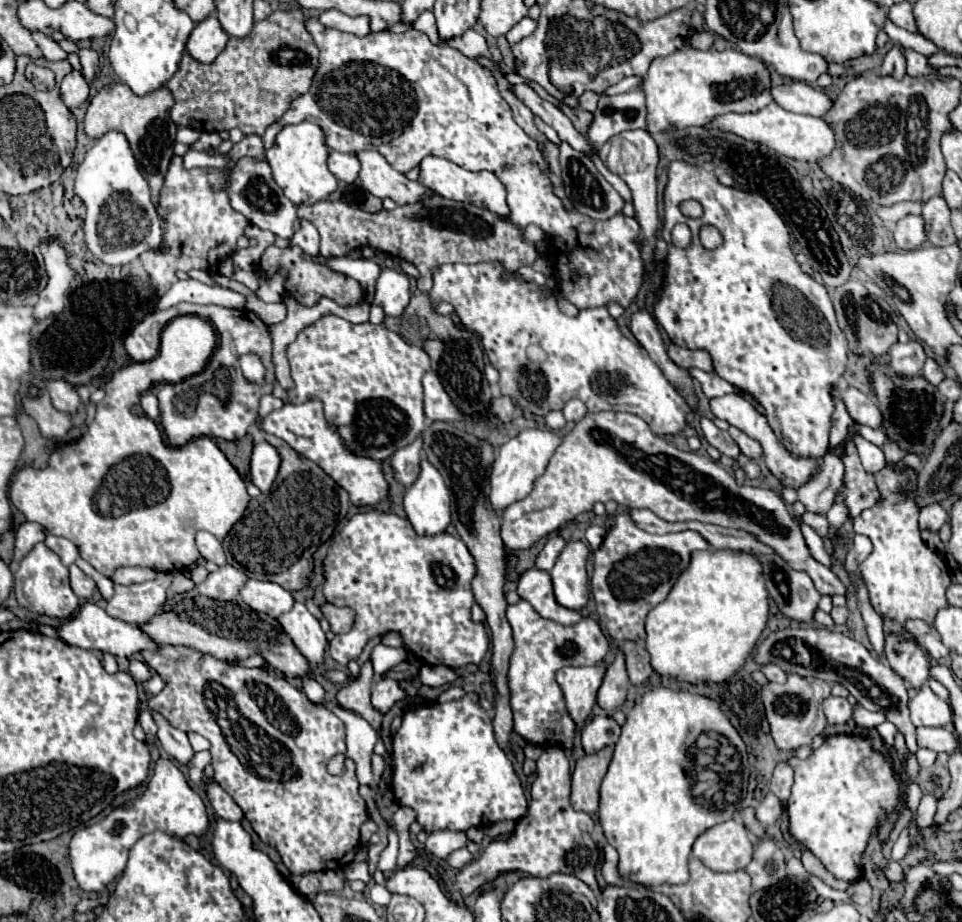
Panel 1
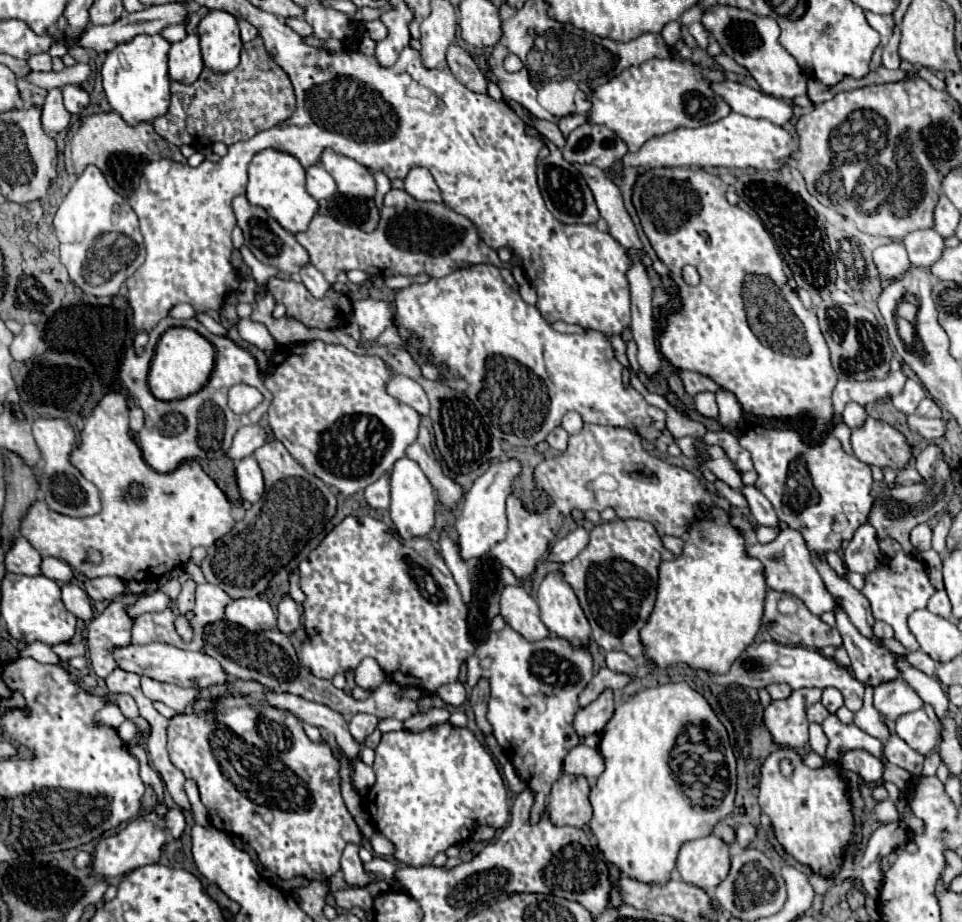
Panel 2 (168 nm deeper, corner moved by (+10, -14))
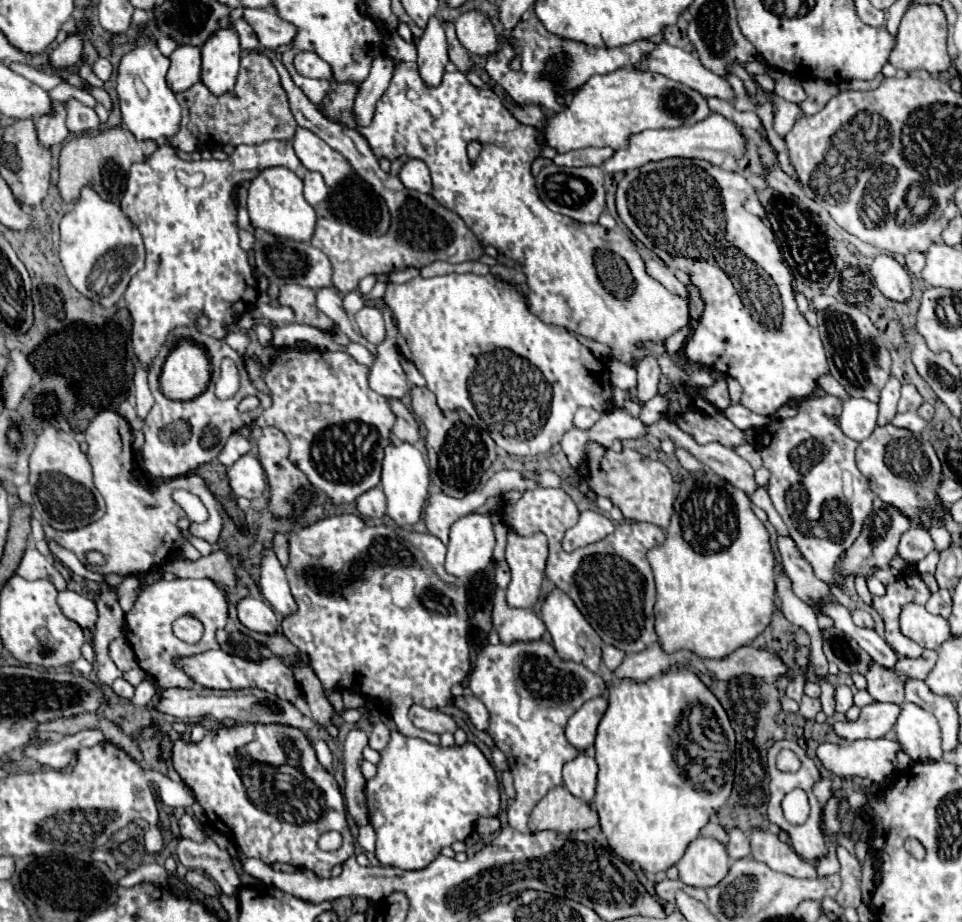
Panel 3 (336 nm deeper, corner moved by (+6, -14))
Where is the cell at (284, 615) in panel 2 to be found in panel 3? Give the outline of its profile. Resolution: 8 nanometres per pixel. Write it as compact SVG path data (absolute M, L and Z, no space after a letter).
M264 550L260 558L260 580L258 580L262 596L272 604L272 608L286 616L296 612L294 596L288 588L288 580L284 576L284 568L278 562L276 554L272 550Z

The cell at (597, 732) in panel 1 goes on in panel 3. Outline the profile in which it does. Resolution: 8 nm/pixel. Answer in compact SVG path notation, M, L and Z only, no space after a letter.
M578 754L572 762L564 764L562 776L564 776L564 786L580 800L586 804L592 804L594 798L594 786L596 786L596 772L598 764L594 758L588 758L586 754Z

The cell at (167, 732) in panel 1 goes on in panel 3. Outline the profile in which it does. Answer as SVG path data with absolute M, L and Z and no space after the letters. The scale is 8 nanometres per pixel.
M124 678L114 680L112 690L114 690L118 696L122 696L122 698L132 698L132 696L134 696L134 686L132 686L130 682L126 682Z

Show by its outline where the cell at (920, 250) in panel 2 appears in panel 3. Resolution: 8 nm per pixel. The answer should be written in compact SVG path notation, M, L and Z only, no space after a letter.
M910 252L910 254L906 254L906 264L904 264L904 266L908 268L910 274L918 276L920 270L924 268L924 262L926 262L926 256L924 256L924 254L920 254L920 252Z

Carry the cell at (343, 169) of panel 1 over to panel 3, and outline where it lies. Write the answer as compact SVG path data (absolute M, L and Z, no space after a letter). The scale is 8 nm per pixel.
M304 172L302 174L302 182L304 182L304 198L316 206L318 202L322 202L328 196L328 186L324 184L324 178L318 172Z

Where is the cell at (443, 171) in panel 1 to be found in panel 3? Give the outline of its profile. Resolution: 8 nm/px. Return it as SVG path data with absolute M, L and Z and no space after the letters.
M418 158L408 160L400 168L398 178L410 190L418 190L418 192L424 192L424 194L430 194L430 190L432 190L432 180L430 180L428 166L422 160L418 160Z

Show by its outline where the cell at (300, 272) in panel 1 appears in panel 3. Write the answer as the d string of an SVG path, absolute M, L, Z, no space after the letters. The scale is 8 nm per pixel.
M284 284L280 288L280 304L290 306L296 314L296 322L310 324L320 330L334 330L334 322L316 308L316 292L298 284Z

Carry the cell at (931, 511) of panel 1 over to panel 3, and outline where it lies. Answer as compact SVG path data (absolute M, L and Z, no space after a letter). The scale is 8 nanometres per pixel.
M908 528L908 532L904 532L898 544L898 556L912 566L918 564L932 550L934 550L934 540L930 538L928 530L922 528Z

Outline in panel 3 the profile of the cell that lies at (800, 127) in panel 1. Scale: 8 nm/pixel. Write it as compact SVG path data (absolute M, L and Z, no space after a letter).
M710 114L708 118L700 120L700 124L694 126L684 126L684 128L662 128L662 130L644 130L638 134L632 134L628 138L628 146L616 150L608 160L604 160L602 168L608 174L614 172L626 172L632 168L640 168L646 162L656 162L664 158L702 158L708 160L716 166L724 162L726 156L740 158L744 152L744 136L742 132L734 126L734 122L726 120L720 114Z

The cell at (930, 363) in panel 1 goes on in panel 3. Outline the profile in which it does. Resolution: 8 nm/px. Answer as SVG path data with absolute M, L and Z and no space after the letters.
M904 384L902 386L902 394L898 400L898 412L908 412L908 410L918 410L918 406L922 404L922 396L918 394L918 390L912 384Z

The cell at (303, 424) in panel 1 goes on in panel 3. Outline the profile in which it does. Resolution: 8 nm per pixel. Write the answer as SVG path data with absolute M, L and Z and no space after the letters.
M234 432L234 434L228 438L228 442L224 444L224 448L222 448L220 456L218 456L218 462L228 468L228 466L232 466L232 464L234 464L242 454L246 454L246 452L250 452L250 440L246 440L246 438L240 436L238 432Z

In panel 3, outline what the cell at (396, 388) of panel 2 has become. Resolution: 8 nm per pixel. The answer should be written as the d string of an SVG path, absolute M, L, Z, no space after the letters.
M386 306L382 310L386 320L386 340L378 346L378 358L370 366L368 372L368 384L374 392L386 396L386 398L402 398L408 392L406 374L400 366L400 352L396 348L396 318Z

